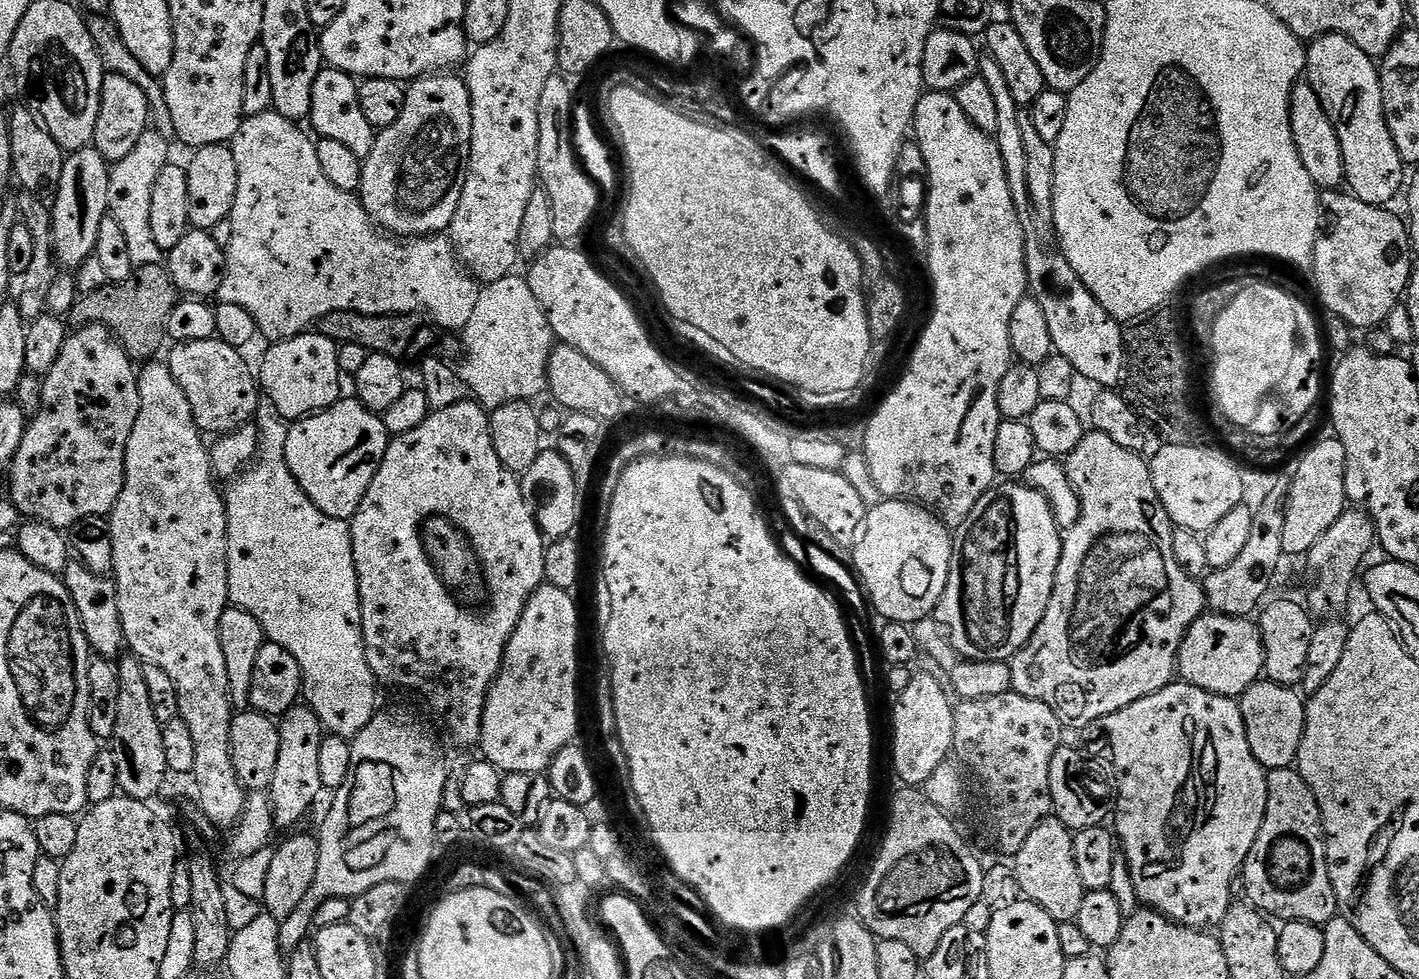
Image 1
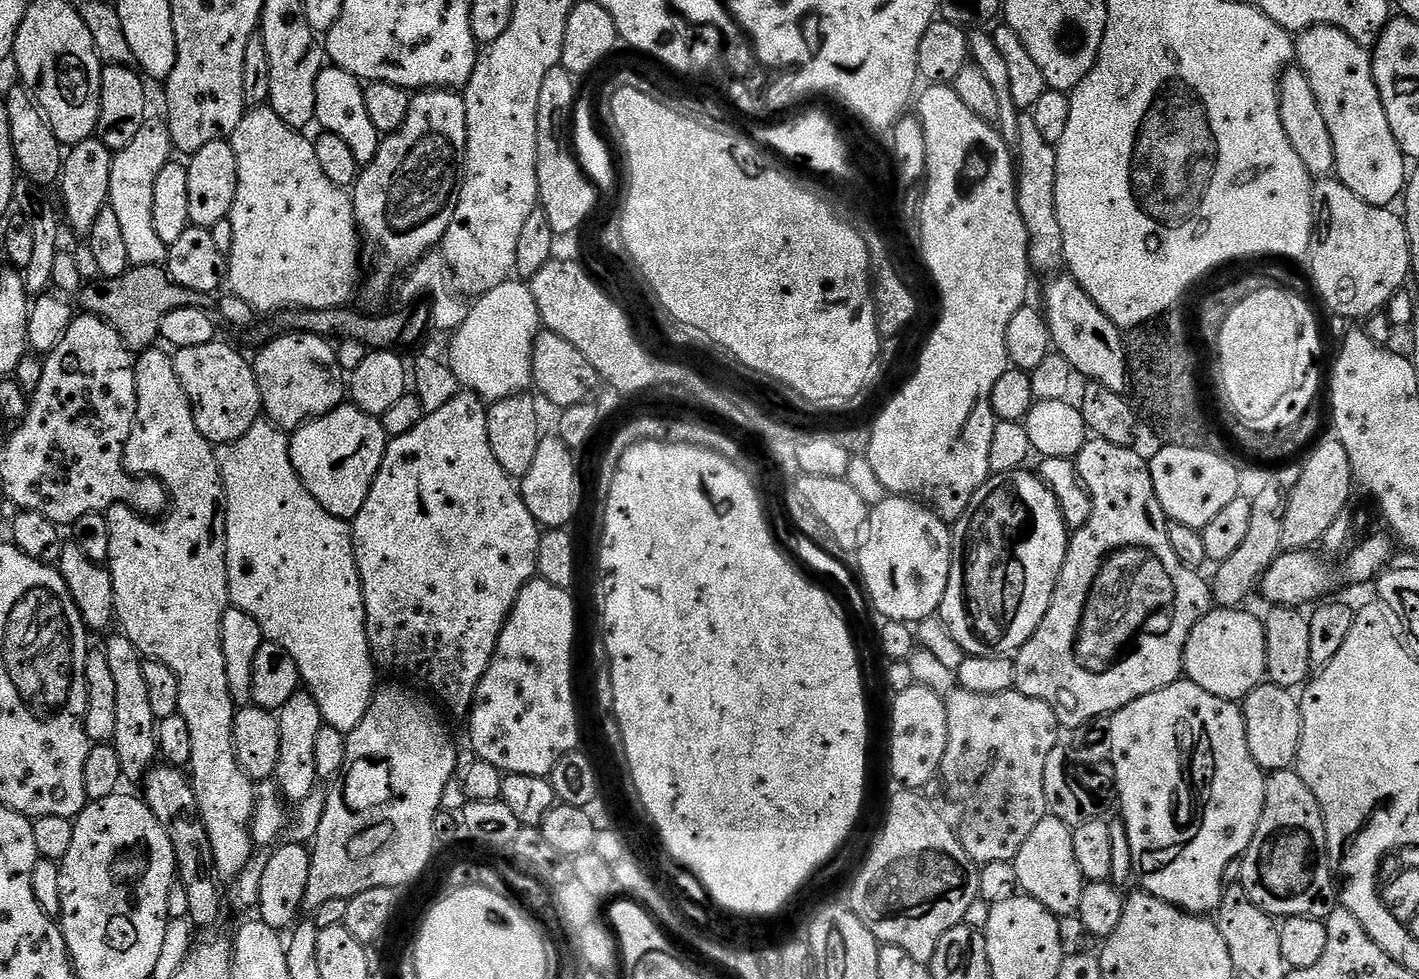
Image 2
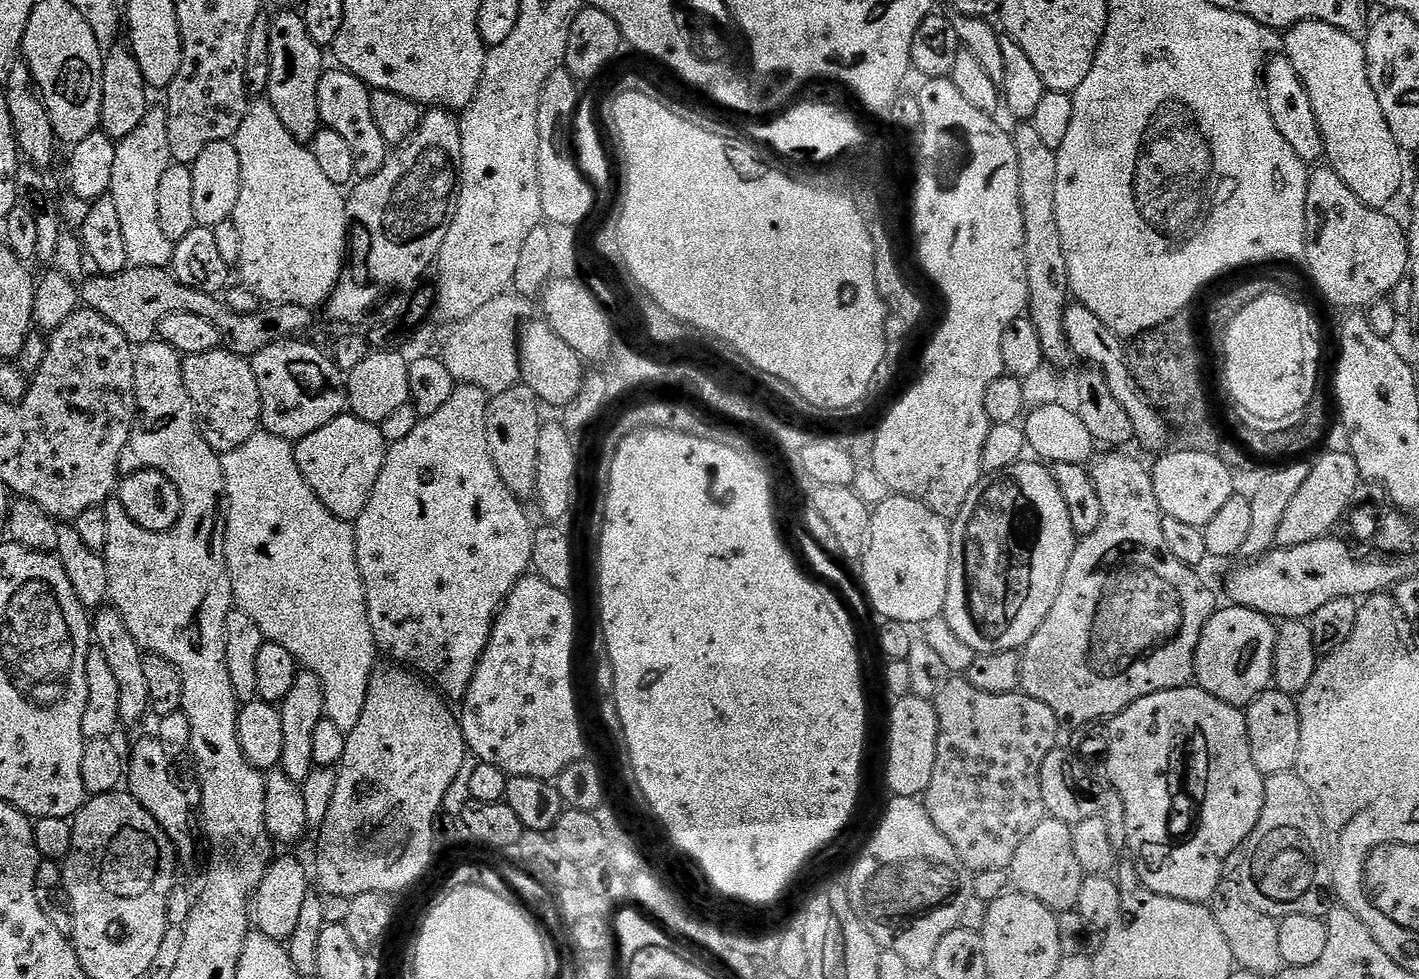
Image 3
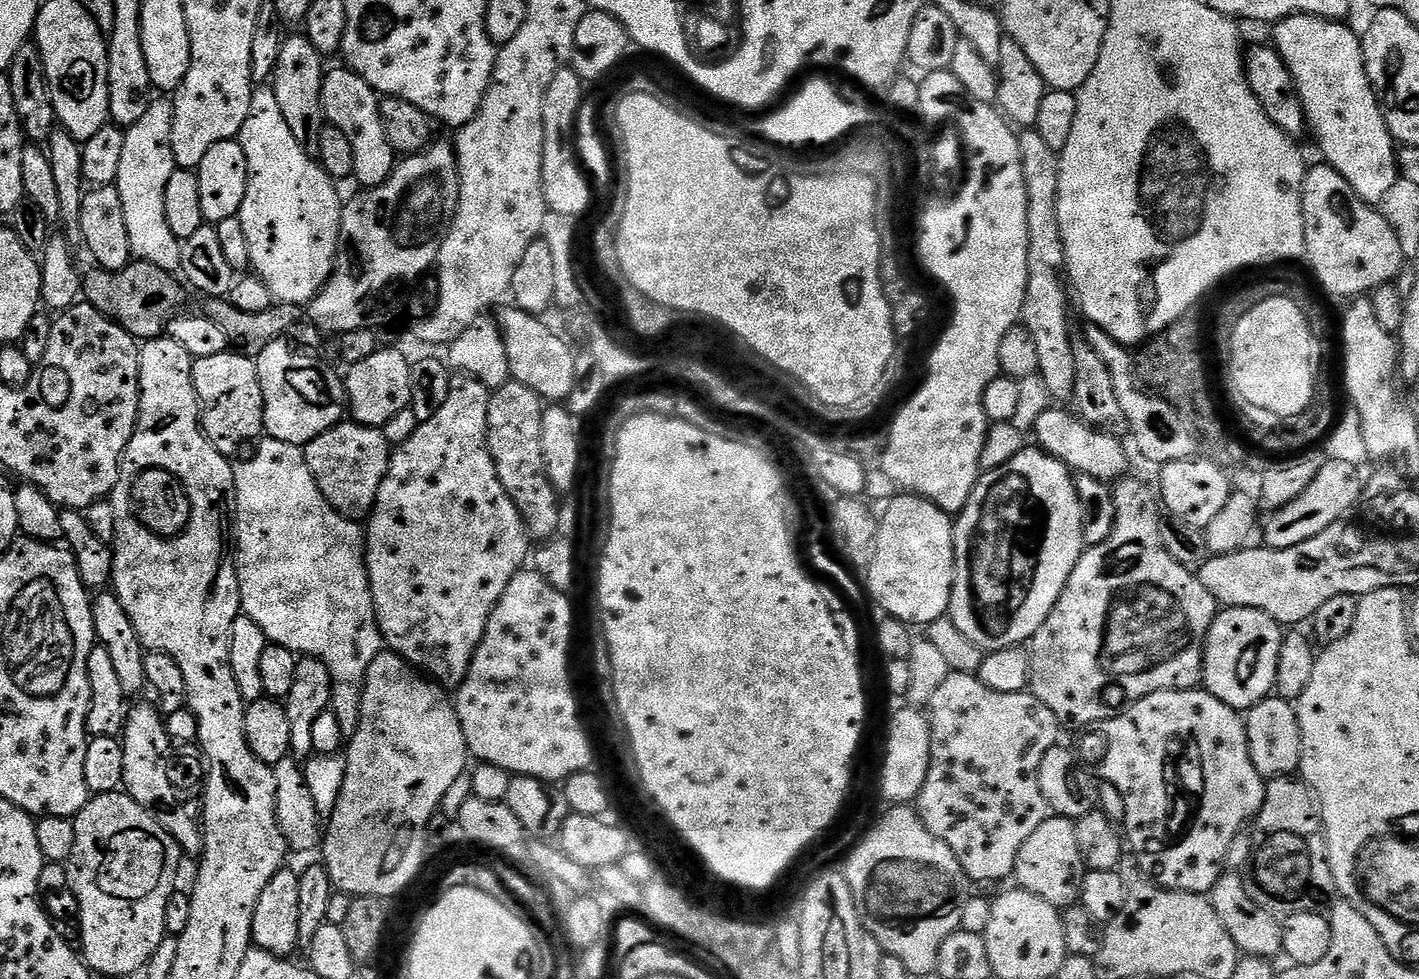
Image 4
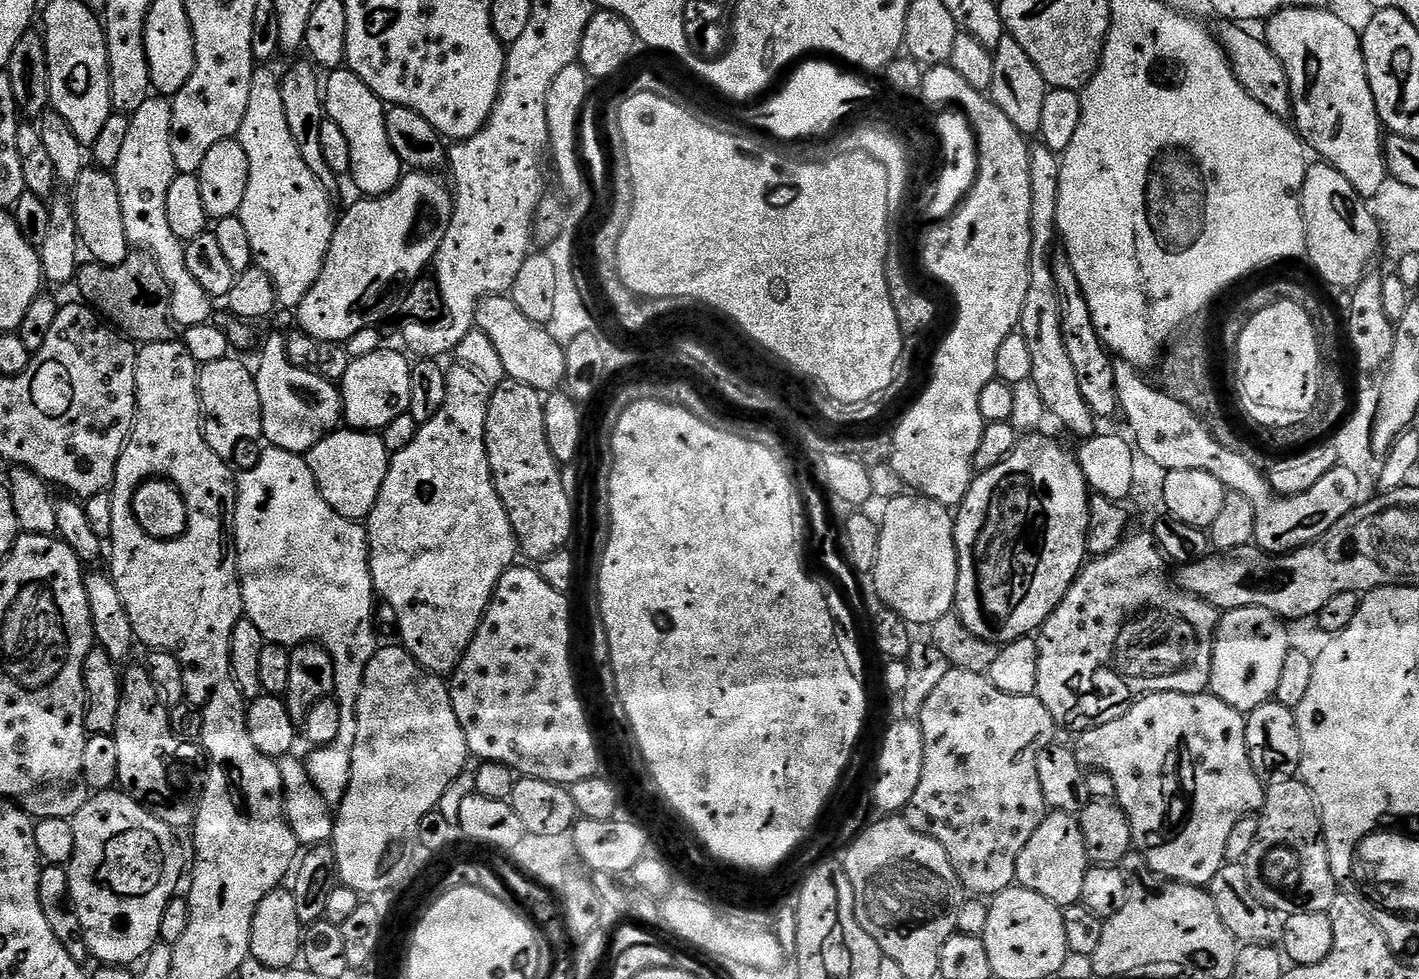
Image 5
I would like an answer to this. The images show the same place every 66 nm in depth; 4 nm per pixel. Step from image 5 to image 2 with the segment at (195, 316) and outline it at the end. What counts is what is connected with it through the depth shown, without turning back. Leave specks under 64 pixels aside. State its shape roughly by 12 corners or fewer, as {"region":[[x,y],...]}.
{"region":[[146,122],[112,157],[108,204],[133,265],[163,265],[154,181],[174,156]]}

